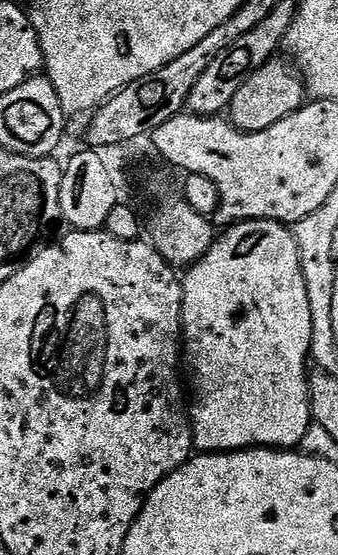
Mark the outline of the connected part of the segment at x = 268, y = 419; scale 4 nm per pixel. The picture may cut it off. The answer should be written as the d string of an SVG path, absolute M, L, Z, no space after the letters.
M248 218L227 226L215 237L211 247L198 262L185 271L182 278L182 340L184 366L190 369L188 378L188 417L194 433L194 450L198 452L229 452L251 448L293 450L301 447L304 436L312 424L310 417L310 384L308 359L312 344L312 308L308 304L308 288L302 271L300 252L296 248L293 229L289 225L272 220Z

